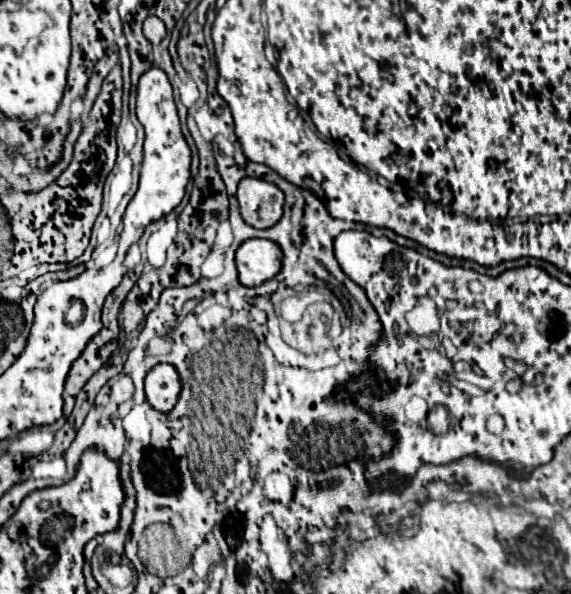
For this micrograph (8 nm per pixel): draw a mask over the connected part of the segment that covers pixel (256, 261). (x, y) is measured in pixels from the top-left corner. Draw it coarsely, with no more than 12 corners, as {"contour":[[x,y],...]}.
{"contour":[[263,238],[235,252],[239,282],[247,288],[273,278],[281,250]]}

